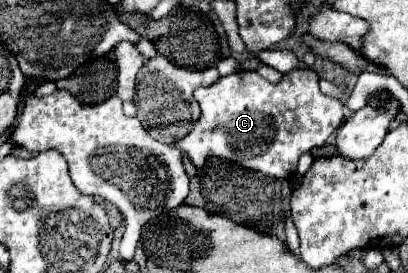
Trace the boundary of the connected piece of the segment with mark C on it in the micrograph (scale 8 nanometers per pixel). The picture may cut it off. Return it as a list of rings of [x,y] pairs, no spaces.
[[[239,69],[227,77],[219,77],[219,81],[209,87],[195,89],[195,99],[201,107],[201,117],[193,131],[173,147],[187,155],[197,169],[203,169],[209,157],[221,157],[269,177],[289,179],[297,171],[299,157],[313,147],[321,147],[345,119],[345,105],[319,91],[319,77],[311,69],[293,69],[279,83],[269,83],[257,71]]]

